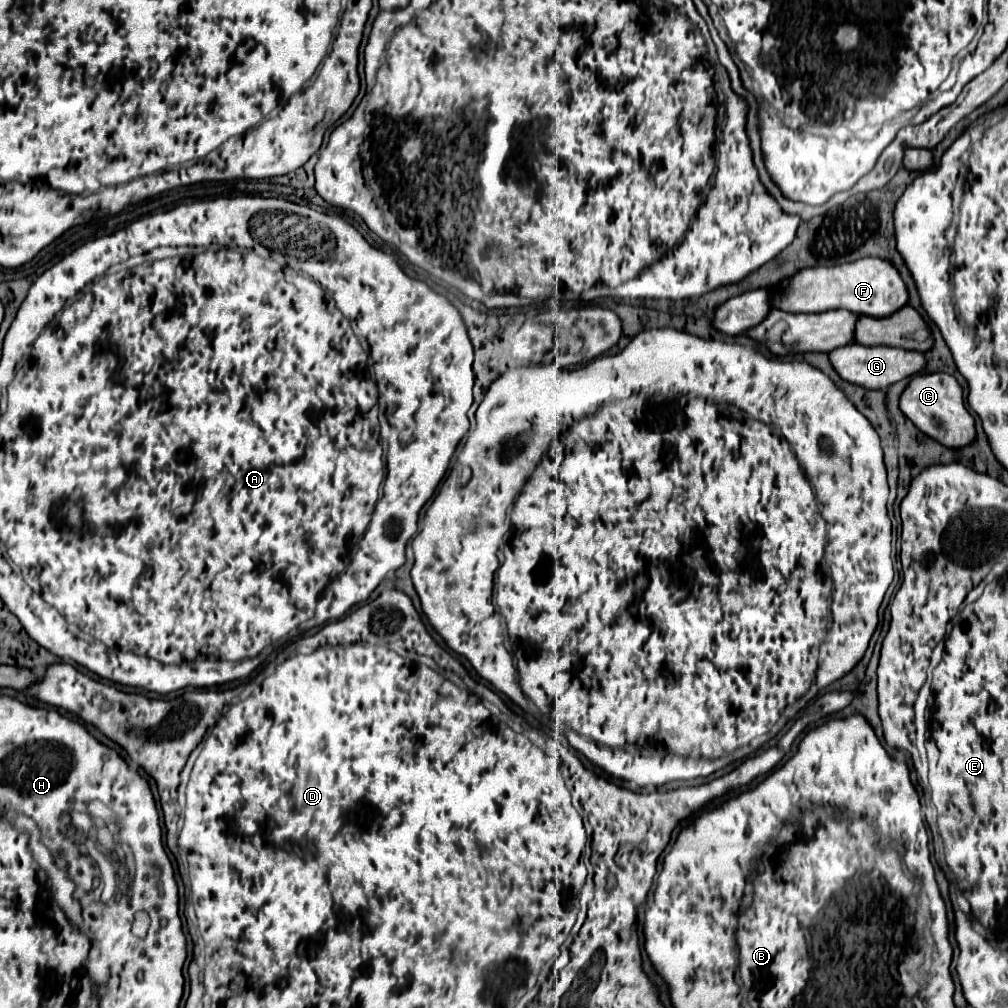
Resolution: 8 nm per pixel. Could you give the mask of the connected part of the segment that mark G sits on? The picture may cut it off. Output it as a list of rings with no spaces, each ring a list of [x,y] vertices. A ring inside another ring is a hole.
[[[846,344],[846,346],[834,348],[832,352],[828,352],[828,358],[832,368],[838,372],[842,380],[864,388],[874,388],[874,390],[884,390],[890,384],[920,372],[926,364],[920,352],[908,352],[908,350],[890,348],[890,346],[860,346],[860,344]]]

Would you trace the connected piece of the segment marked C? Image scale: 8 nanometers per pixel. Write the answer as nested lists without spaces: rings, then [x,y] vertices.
[[[922,372],[910,380],[900,396],[900,410],[930,438],[938,440],[948,448],[960,448],[974,440],[976,428],[974,418],[964,406],[964,392],[954,376],[946,372]]]

